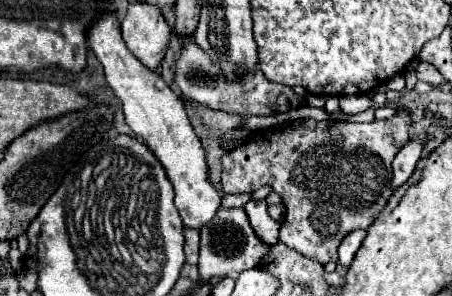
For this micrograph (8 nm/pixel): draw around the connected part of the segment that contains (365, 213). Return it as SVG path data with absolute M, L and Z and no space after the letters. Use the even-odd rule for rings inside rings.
M397 108L397 114L389 120L373 120L369 124L349 124L349 122L317 122L313 118L293 122L289 128L263 130L253 134L241 146L223 154L223 174L221 186L225 194L254 192L261 186L271 186L287 208L285 220L281 224L279 240L303 256L317 260L321 264L337 262L339 242L355 228L367 230L377 214L385 208L391 196L391 162L395 154L409 140L407 128L411 124L409 112Z

